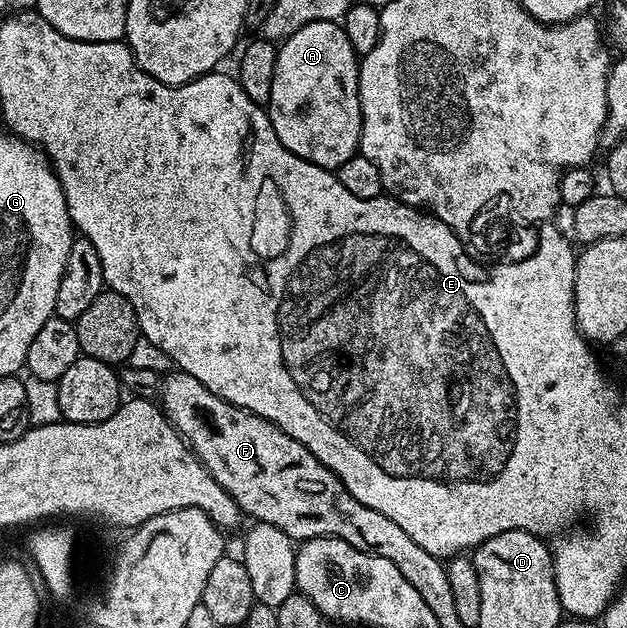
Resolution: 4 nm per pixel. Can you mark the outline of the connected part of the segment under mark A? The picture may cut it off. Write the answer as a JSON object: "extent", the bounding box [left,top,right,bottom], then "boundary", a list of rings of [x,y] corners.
{"extent":[267,22,361,169],"boundary":[[[340,22],[308,23],[277,47],[275,77],[271,81],[267,110],[281,144],[309,163],[336,169],[343,165],[343,161],[358,154],[361,145],[359,57],[355,49],[351,49],[351,41],[347,41],[347,33]]]}

